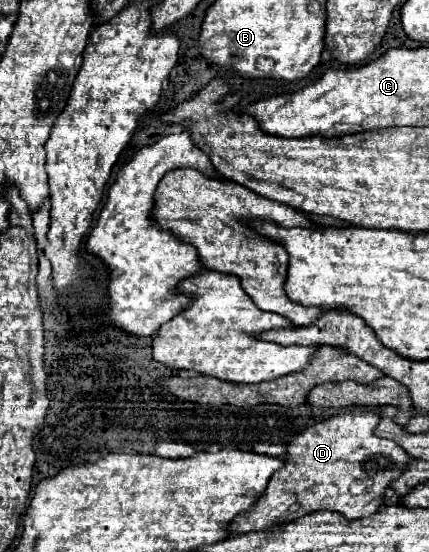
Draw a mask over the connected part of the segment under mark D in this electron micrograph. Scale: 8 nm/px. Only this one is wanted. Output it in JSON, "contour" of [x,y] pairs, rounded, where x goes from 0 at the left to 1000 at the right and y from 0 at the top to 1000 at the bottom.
{"contour":[[[807,743],[704,779],[667,804],[667,841],[634,859],[615,895],[583,924],[550,935],[531,960],[541,967],[615,960],[737,924],[793,928],[811,942],[867,935],[895,909],[904,873],[923,870],[956,837],[914,797],[872,790],[881,764],[886,754],[872,746]]]}

